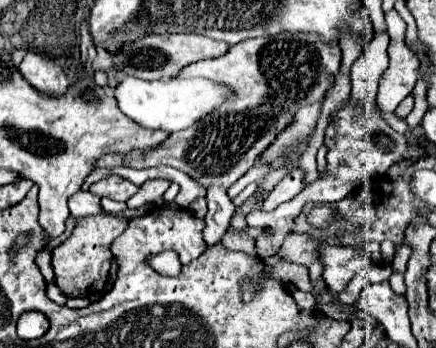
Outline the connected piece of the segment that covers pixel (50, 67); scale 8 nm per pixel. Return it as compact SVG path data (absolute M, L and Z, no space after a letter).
M28 52L18 68L24 80L28 80L30 86L40 94L56 98L66 94L70 86L70 80L60 68L60 64L52 58L42 58L36 52Z

